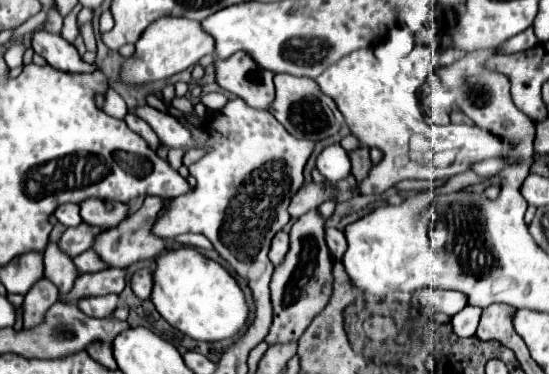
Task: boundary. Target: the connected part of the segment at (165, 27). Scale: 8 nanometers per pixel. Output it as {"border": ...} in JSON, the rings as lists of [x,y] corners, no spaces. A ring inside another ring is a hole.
{"border":[[[158,18],[144,30],[140,40],[136,42],[134,56],[124,64],[122,80],[132,84],[168,80],[170,76],[198,64],[198,60],[206,54],[214,54],[214,38],[202,30],[200,22],[188,18]]]}

